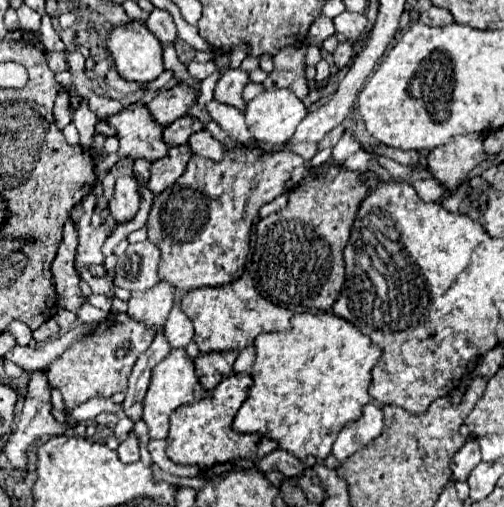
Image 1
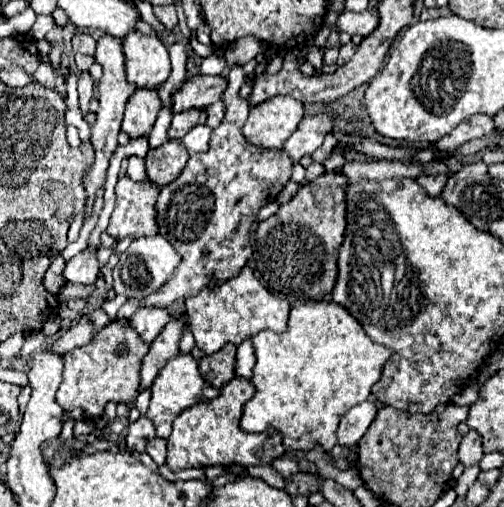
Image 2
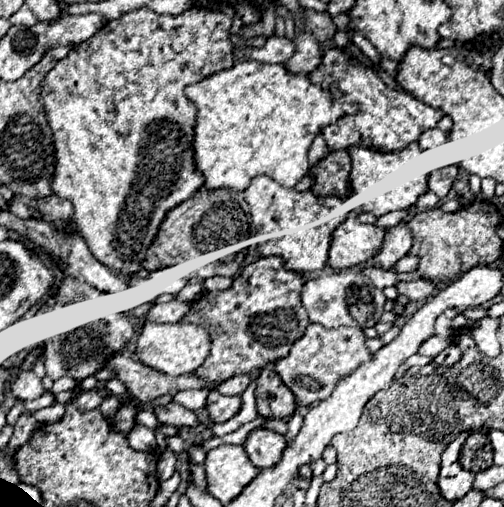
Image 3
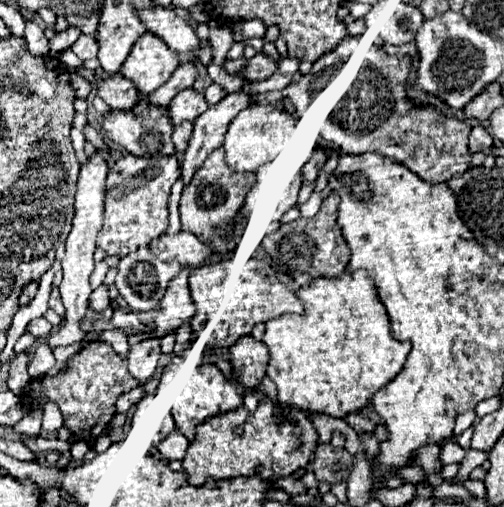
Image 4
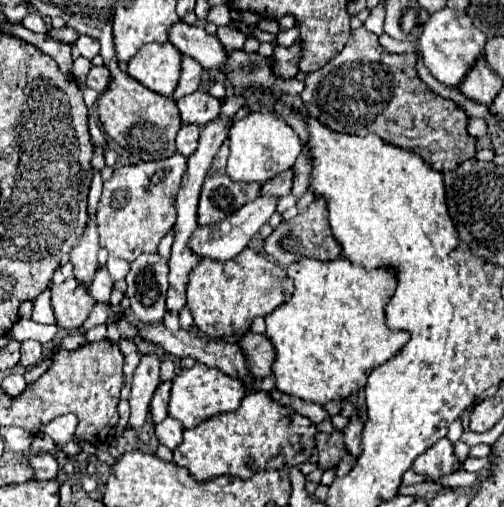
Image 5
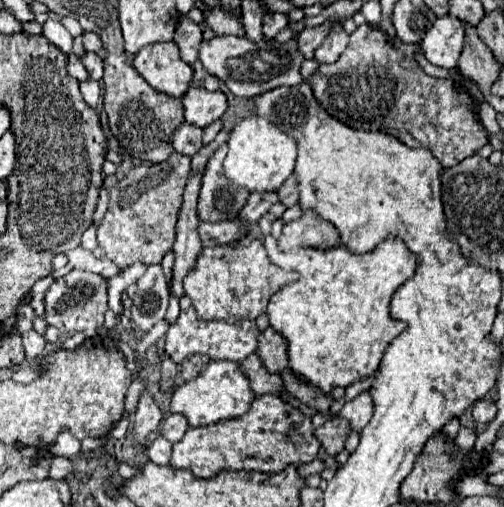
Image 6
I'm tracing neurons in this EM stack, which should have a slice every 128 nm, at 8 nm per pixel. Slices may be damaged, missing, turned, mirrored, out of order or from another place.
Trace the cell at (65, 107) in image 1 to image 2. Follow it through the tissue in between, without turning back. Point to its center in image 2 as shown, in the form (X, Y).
(45, 76)

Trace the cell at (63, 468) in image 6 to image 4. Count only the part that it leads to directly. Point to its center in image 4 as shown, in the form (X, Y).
(16, 449)

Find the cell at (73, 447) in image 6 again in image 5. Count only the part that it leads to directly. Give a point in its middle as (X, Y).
(62, 429)

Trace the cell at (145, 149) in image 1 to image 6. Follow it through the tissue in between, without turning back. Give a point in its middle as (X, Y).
(93, 64)

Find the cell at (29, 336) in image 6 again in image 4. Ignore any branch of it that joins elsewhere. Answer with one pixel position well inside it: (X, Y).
(19, 378)

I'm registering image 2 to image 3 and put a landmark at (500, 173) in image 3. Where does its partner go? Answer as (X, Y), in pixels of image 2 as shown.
(103, 466)

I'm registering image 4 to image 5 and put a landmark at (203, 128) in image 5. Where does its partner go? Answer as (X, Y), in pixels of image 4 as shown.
(197, 124)

